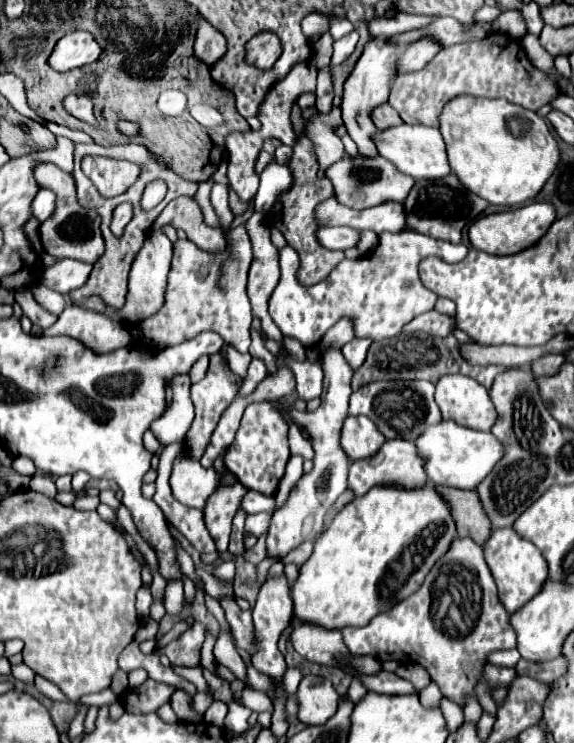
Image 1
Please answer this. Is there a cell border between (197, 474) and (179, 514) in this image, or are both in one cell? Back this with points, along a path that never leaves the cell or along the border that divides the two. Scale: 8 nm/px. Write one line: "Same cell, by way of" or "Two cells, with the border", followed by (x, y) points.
Two cells, with the border (185, 449), (175, 459), (174, 468), (169, 479), (171, 491), (173, 491), (173, 497), (179, 503), (193, 509), (202, 510)

